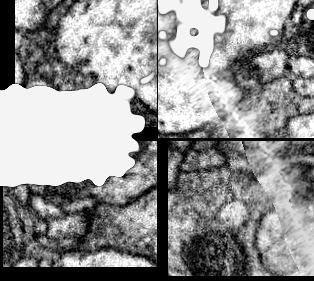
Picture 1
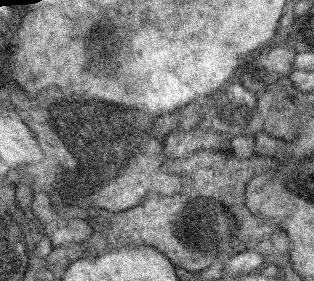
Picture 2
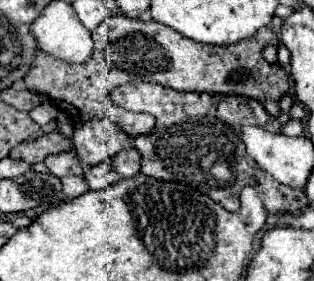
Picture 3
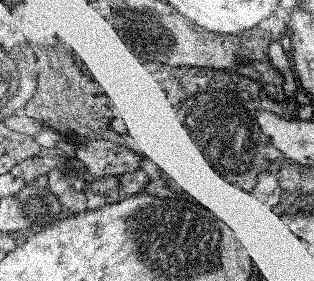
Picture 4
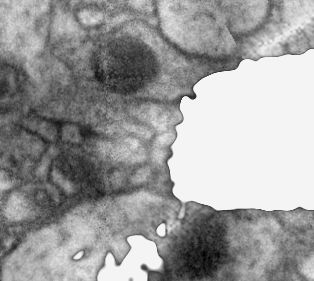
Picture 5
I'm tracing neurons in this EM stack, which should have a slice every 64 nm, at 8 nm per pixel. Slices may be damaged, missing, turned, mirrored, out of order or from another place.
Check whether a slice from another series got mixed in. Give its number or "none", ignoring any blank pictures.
none

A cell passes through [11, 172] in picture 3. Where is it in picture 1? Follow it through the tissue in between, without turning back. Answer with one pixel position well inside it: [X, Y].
[310, 86]

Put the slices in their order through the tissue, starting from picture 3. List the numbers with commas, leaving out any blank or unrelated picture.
3, 4, 5, 2, 1

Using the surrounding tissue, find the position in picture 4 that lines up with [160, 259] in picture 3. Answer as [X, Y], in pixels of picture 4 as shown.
[161, 270]

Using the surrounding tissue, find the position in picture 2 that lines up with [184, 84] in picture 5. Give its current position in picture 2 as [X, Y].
[141, 217]

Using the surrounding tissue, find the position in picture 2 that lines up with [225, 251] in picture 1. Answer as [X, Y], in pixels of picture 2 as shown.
[218, 219]

